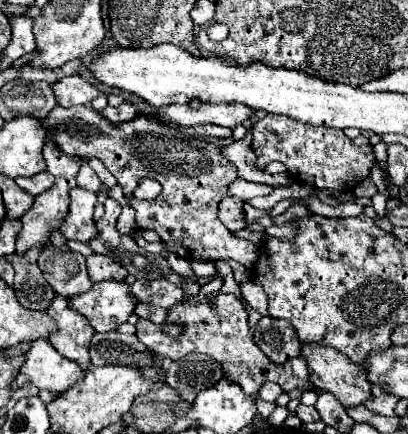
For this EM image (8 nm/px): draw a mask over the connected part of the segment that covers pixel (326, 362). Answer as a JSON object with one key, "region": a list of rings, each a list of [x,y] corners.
{"region":[[[304,343],[302,345],[302,357],[308,363],[308,371],[310,371],[310,381],[314,383],[314,387],[320,387],[322,391],[330,391],[332,395],[336,395],[336,399],[344,405],[344,407],[358,407],[372,397],[372,385],[366,379],[366,369],[350,363],[340,351],[332,349],[332,347],[320,347],[316,343]]]}

